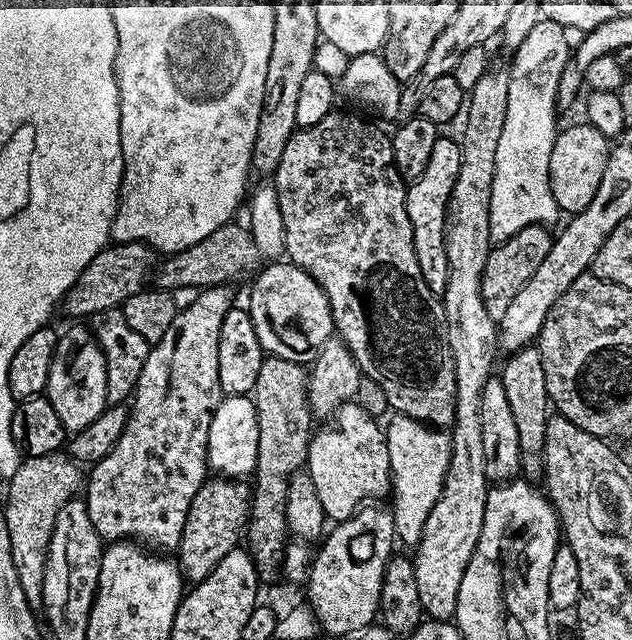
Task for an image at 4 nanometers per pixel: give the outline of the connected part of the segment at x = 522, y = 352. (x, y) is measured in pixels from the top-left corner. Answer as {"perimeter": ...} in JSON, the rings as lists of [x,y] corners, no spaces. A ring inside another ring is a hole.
{"perimeter":[[[528,346],[526,348],[519,348],[513,353],[510,353],[506,357],[507,361],[502,361],[501,364],[501,372],[503,368],[503,373],[501,373],[501,379],[503,385],[505,386],[505,395],[509,397],[509,407],[511,407],[513,413],[513,419],[515,419],[517,425],[517,439],[519,439],[521,445],[521,476],[522,479],[528,482],[539,482],[542,481],[543,478],[543,451],[545,450],[545,426],[547,425],[547,421],[549,419],[549,401],[547,399],[547,383],[545,382],[545,366],[541,366],[541,354],[539,353],[538,347]]]}

